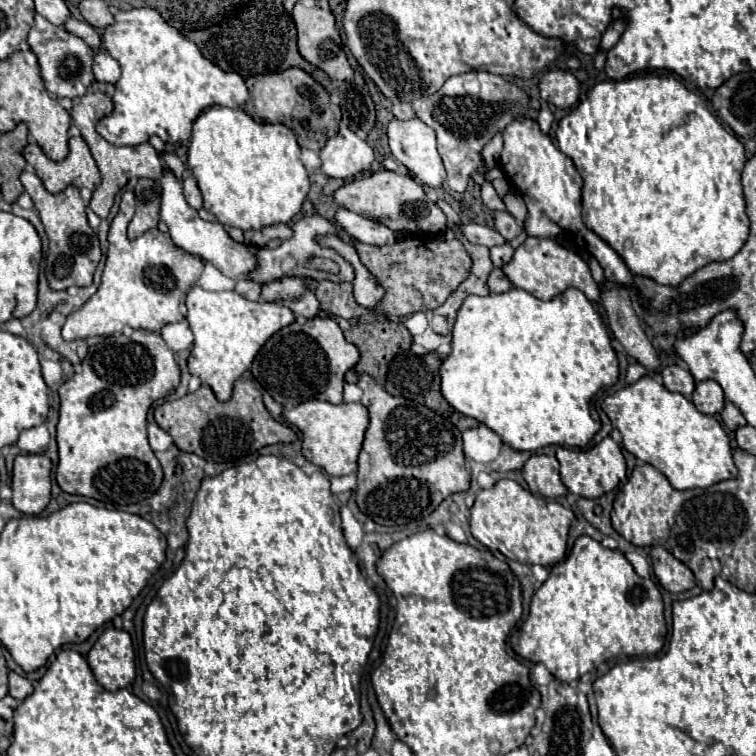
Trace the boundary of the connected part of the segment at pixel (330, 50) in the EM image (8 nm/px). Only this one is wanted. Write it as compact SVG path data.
M299 2L293 8L293 20L295 20L295 26L297 26L297 46L299 46L301 56L307 62L311 62L313 66L327 72L327 76L331 76L333 80L351 80L353 78L353 68L349 66L349 60L343 52L341 34L335 26L335 16L331 14L331 10L323 10L319 6L307 8Z

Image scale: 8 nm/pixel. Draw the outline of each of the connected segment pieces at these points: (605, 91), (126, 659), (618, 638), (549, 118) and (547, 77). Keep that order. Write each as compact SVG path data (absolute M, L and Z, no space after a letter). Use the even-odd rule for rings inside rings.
M637 74L637 76L625 78L625 80L599 82L597 86L593 86L587 92L585 104L579 104L577 108L571 110L571 114L561 118L555 138L557 138L559 150L575 162L575 168L583 176L583 222L597 236L601 236L613 250L619 252L619 256L625 260L625 264L629 266L629 270L635 276L651 278L657 284L665 284L665 286L677 286L685 278L689 278L691 274L695 274L697 270L707 266L709 262L729 260L743 248L743 244L749 236L749 216L745 212L747 202L745 202L743 186L741 186L741 172L745 166L745 148L733 134L729 134L717 122L717 118L709 112L703 98L697 96L695 92L687 90L675 76Z
M107 628L87 654L87 662L97 682L109 690L121 690L135 680L135 652L125 630Z
M579 536L571 548L571 554L555 564L551 568L551 574L549 578L541 584L541 588L533 594L533 600L531 600L531 610L529 610L529 616L527 620L523 622L518 628L515 628L509 641L514 652L520 657L527 658L531 662L543 662L547 666L547 670L561 682L573 682L573 680L579 680L583 674L587 672L593 672L603 660L611 658L611 656L619 656L619 654L625 654L625 656L653 656L657 652L661 652L663 644L665 644L665 636L667 636L667 626L665 626L665 616L663 616L663 600L661 600L661 592L659 588L655 586L653 580L649 578L641 578L633 566L629 564L629 560L625 558L625 554L621 550L609 550L605 546L601 546L597 540L589 538L589 536Z
M543 106L541 112L539 112L539 116L537 116L537 124L539 124L539 128L541 128L543 134L549 134L551 122L553 122L553 114L551 114L551 110L547 106Z
M549 70L539 82L539 92L545 102L571 108L579 98L579 82L569 70Z

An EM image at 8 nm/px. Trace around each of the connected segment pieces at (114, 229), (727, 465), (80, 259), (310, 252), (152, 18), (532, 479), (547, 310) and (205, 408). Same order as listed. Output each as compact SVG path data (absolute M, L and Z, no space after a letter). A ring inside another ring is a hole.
M133 192L123 194L119 214L113 218L109 228L109 248L103 280L97 292L79 310L67 316L67 322L63 326L65 340L109 336L121 332L125 326L131 326L133 330L147 328L157 332L165 324L183 320L179 304L191 290L195 280L203 274L205 264L197 256L175 246L171 236L157 228L151 228L139 238L129 240L127 224L133 218L136 204L137 199Z
M643 376L639 382L607 396L601 408L623 434L623 446L635 458L661 470L675 490L707 488L737 478L729 436L719 420L695 410L683 394L667 392L657 378Z
M25 170L21 174L21 182L29 192L31 200L35 202L39 218L49 236L49 252L47 252L47 268L45 268L49 286L53 290L67 290L69 286L91 286L93 272L101 260L101 248L97 234L91 230L87 222L87 214L85 214L87 206L79 194L79 188L67 186L63 192L51 194L45 190L43 182L33 170Z
M307 216L299 222L293 224L293 238L285 240L279 248L257 248L257 258L259 258L259 266L255 272L251 272L251 278L255 282L267 282L267 280L273 280L273 278L279 278L279 276L303 276L303 278L315 278L315 280L333 280L333 282L351 282L353 280L353 266L333 248L327 248L327 246L321 246L317 236L337 236L337 226L323 218L323 216ZM309 258L329 258L333 262L339 264L339 274L327 274L327 272L321 272L321 270L313 270L313 268L307 268L307 260Z
M153 8L117 12L115 22L103 32L103 46L119 62L121 78L115 84L117 90L113 96L113 112L99 120L97 132L115 146L139 146L149 142L151 136L159 136L167 144L185 144L191 140L191 126L201 110L209 106L243 108L249 100L249 90L241 74L225 72L207 60L193 40L189 40L179 28L169 26Z
M533 454L525 462L521 472L533 494L541 494L545 498L557 498L567 494L567 488L559 478L559 462L555 456Z
M511 288L505 294L487 294L487 296L469 296L459 312L457 312L457 320L453 326L453 352L447 356L447 360L441 364L441 394L445 396L445 400L463 416L475 418L481 424L489 426L493 432L497 432L509 446L513 446L515 450L537 450L549 444L561 444L561 446L571 446L571 448L583 448L591 442L591 438L599 432L601 428L601 420L599 414L593 406L593 396L603 388L603 386L613 386L619 378L619 360L617 354L611 346L611 336L609 330L601 318L601 314L597 312L597 308L593 306L591 300L587 300L587 296L577 290L577 288L567 288L561 296L555 296L549 302L543 302L535 296L531 296L529 292L521 290L521 288Z
M245 378L235 382L233 396L227 402L219 402L207 384L203 384L197 392L185 394L183 398L163 402L155 408L155 422L173 436L173 442L179 450L229 466L249 462L251 454L263 446L297 440L297 434L289 426L283 426L271 418L263 404L261 392L251 380Z

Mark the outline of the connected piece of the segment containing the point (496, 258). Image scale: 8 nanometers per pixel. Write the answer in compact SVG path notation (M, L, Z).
M509 242L491 248L491 260L493 260L493 266L497 266L497 268L507 264L511 260L511 256L513 256L513 248Z

